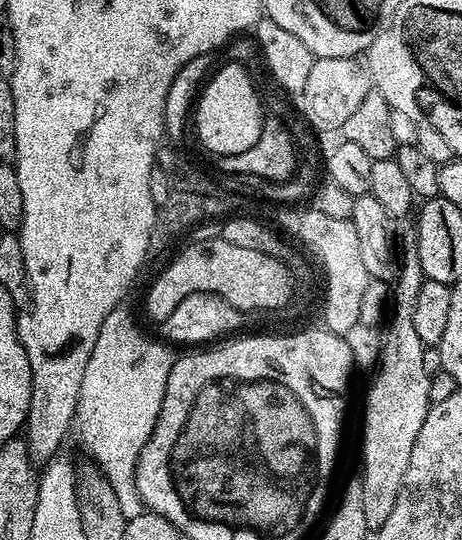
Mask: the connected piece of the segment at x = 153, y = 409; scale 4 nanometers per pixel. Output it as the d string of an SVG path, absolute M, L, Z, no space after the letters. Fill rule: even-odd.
M126 308L113 310L104 324L100 324L96 348L92 348L92 356L88 356L84 384L80 384L78 413L74 415L76 438L78 434L87 452L95 458L91 459L98 469L105 472L112 488L116 488L120 508L124 508L127 516L144 510L142 497L134 483L134 473L140 452L148 436L152 436L152 428L160 414L172 361L171 347L155 338L138 331Z

